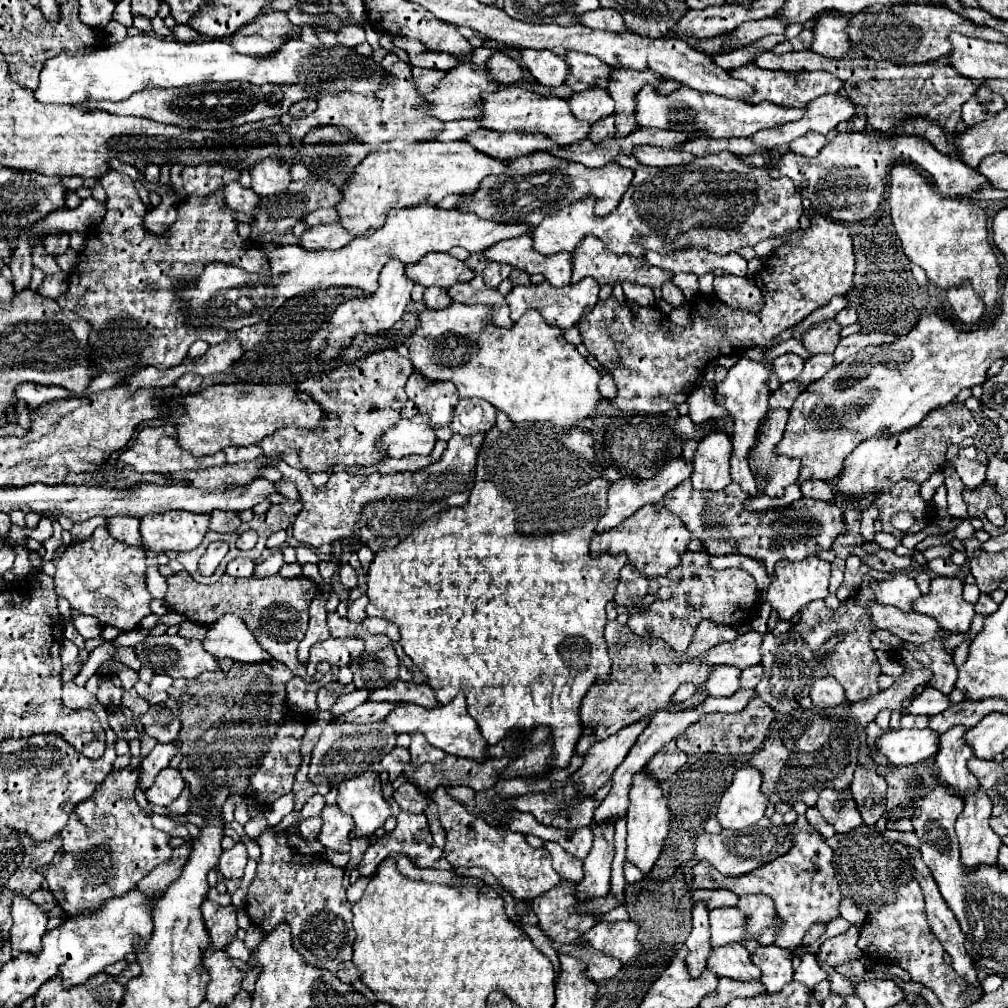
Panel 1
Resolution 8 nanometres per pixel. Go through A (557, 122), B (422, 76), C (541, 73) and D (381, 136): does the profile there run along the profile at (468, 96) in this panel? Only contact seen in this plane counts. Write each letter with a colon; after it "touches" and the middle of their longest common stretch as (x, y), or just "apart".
A: touches (482, 100)
B: touches (436, 83)
C: apart
D: touches (431, 109)

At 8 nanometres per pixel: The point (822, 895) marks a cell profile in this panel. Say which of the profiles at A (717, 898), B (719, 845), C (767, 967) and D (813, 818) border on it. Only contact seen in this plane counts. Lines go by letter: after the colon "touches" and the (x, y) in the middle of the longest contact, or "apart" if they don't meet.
A: touches (717, 889)
B: touches (758, 866)
C: touches (782, 946)
D: touches (813, 827)

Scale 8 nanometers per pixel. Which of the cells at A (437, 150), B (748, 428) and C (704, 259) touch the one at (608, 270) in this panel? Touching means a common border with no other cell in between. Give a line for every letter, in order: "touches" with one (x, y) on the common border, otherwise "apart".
A: apart
B: apart
C: touches (657, 266)

